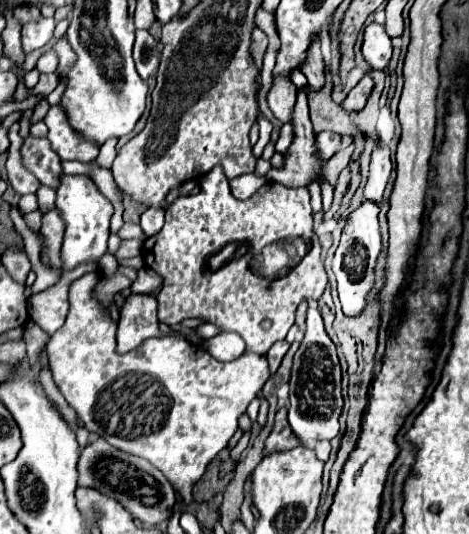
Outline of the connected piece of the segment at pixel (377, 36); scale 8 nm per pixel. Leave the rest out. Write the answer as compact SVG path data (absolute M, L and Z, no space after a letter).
M371 23L365 29L365 39L363 39L363 57L373 69L385 69L389 59L391 59L391 39L385 31L383 25Z

